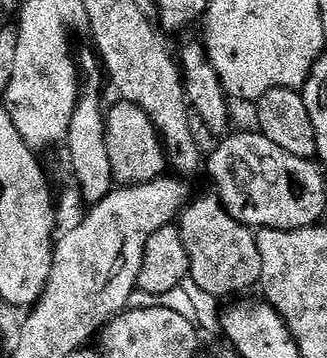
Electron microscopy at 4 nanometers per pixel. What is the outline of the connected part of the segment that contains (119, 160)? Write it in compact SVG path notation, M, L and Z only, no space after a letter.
M122 99L116 100L116 105L106 110L107 126L105 127L105 147L109 147L109 167L113 167L113 179L116 186L140 185L156 181L158 177L168 172L169 162L167 150L155 131L155 125L133 103Z

